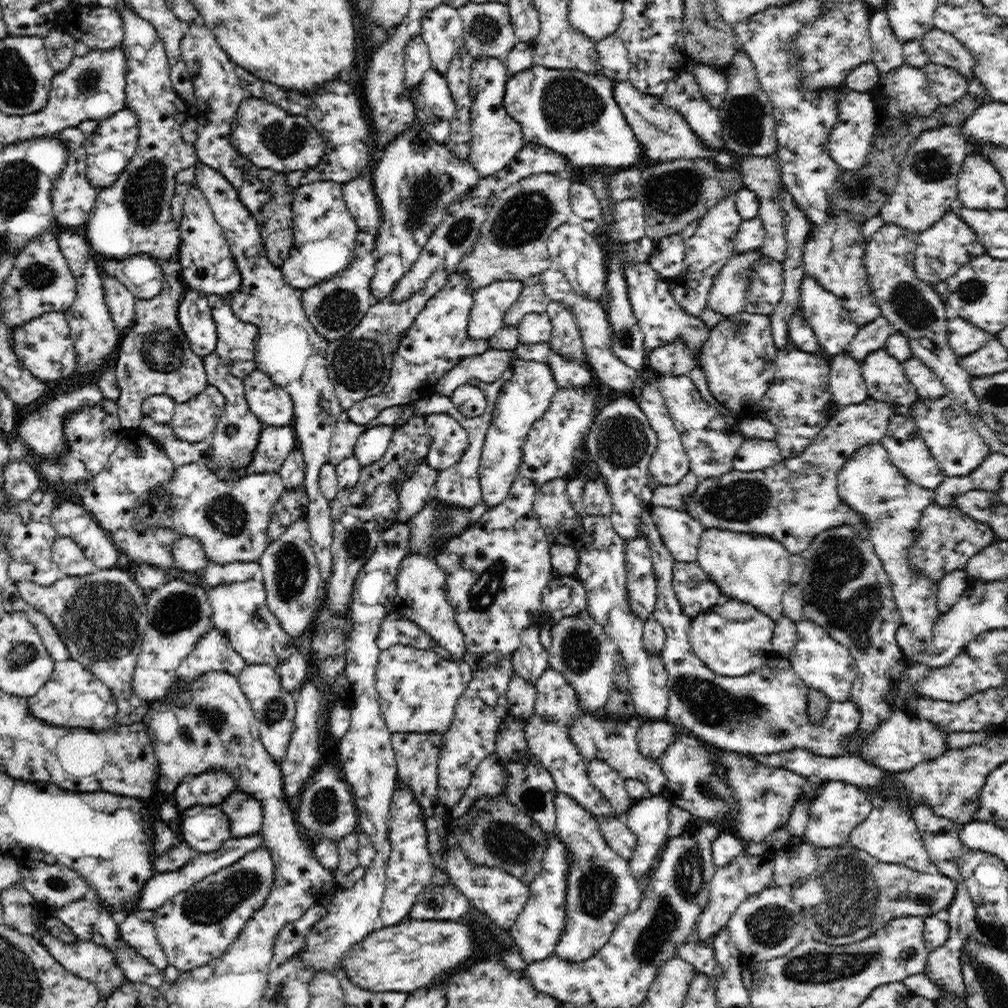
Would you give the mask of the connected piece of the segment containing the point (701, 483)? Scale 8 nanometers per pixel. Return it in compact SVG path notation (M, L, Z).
M870 397L861 404L841 407L801 456L783 458L776 467L765 470L732 470L716 478L698 478L696 490L683 500L683 510L706 529L770 537L780 542L791 556L803 554L817 534L835 526L846 525L867 534L863 516L840 500L837 477L856 450L879 443L894 416L894 410L886 402Z

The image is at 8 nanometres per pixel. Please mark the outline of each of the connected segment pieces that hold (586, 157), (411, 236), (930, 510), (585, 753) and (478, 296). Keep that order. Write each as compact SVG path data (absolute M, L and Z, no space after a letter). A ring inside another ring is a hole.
M536 66L508 78L503 107L520 123L528 143L546 146L576 167L628 169L649 165L642 149L614 100L613 82L602 72L588 75L578 70L553 70Z
M418 118L413 120L409 129L400 131L383 148L384 154L376 162L376 168L369 175L379 203L382 225L377 231L375 254L377 261L375 273L370 281L373 300L384 302L396 288L398 281L411 269L422 252L432 231L442 222L449 205L467 193L479 180L480 173L464 159L456 158L454 153L444 145L436 142L426 134Z
M934 503L923 510L915 535L915 544L909 551L908 563L914 571L928 575L936 582L953 570L964 570L968 560L984 548L1000 542L996 541L998 534L993 534L987 523L970 518L956 506L944 508Z
M586 712L580 718L572 720L568 733L586 762L592 759L607 762L622 778L639 780L648 787L652 795L658 795L664 790L667 780L659 759L652 759L640 753L637 741L640 724L639 717L630 720L602 721L594 717L592 712Z
M500 280L491 282L488 286L472 290L473 305L469 314L467 326L468 336L472 340L487 340L492 338L504 325L504 315L511 304L516 302L522 288L520 280Z

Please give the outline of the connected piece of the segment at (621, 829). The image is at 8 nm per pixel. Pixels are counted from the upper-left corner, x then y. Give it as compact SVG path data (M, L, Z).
M595 816L602 837L612 850L616 851L622 858L629 859L636 850L637 836L626 826L623 818L606 818Z

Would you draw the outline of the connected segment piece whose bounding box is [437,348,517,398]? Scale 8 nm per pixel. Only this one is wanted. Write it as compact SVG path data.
M490 348L482 354L463 358L440 377L437 391L450 398L451 392L458 386L467 384L470 378L477 378L482 382L494 382L502 376L504 370L514 366L516 359L513 351Z

